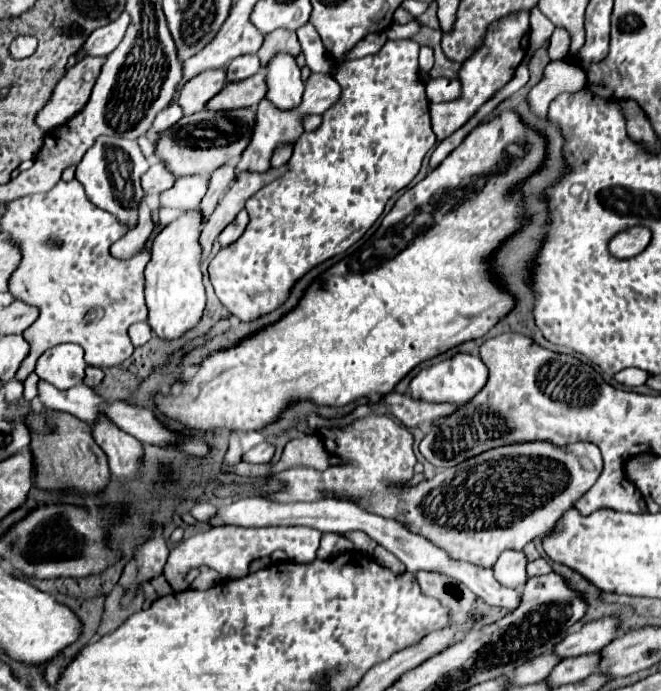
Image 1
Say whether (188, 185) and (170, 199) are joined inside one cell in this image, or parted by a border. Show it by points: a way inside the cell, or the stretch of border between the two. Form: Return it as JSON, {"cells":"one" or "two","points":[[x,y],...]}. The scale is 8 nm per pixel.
{"cells":"one","points":[[179,194]]}

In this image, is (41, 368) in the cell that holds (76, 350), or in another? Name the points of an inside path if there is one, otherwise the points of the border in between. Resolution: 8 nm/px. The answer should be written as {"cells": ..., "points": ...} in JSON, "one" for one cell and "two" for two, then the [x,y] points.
{"cells":"one","points":[[68,347],[54,363]]}

